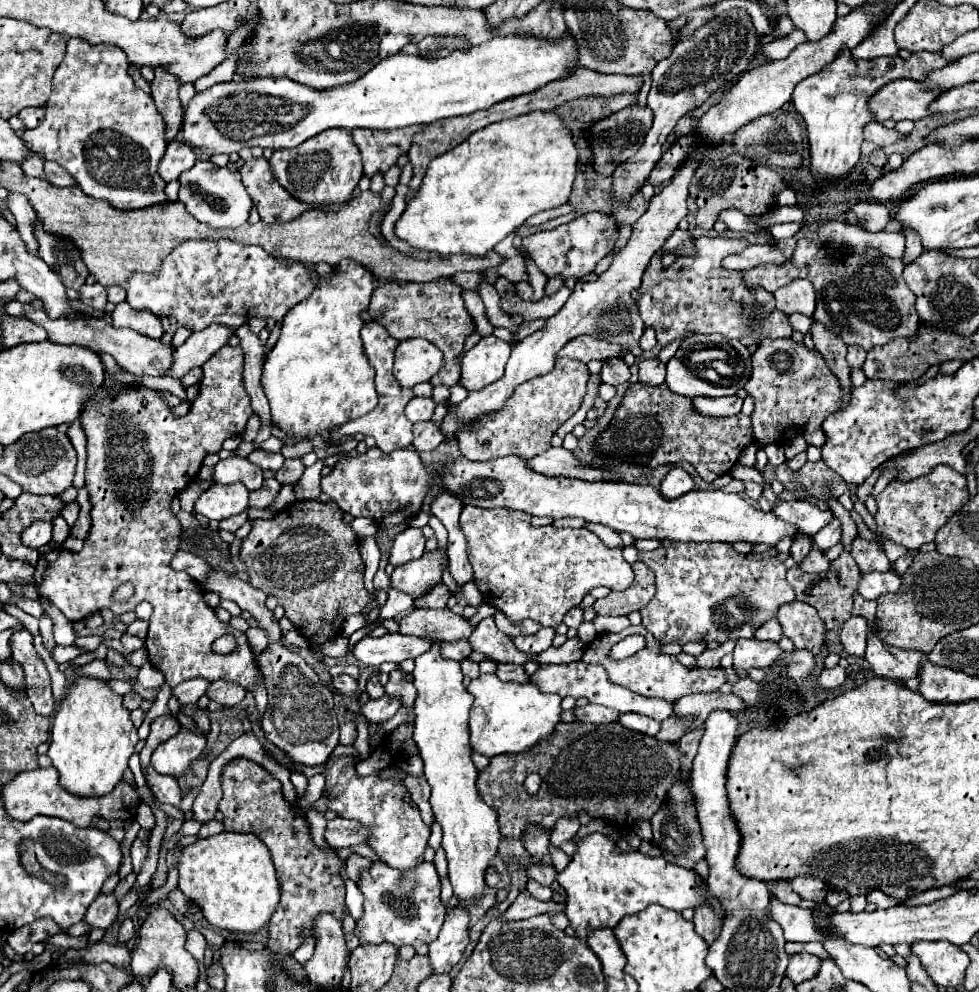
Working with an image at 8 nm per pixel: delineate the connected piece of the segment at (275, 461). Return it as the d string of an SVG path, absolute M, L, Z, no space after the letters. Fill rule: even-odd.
M253 450L249 456L247 456L249 462L261 466L263 470L279 470L283 466L283 454L269 454L265 450Z

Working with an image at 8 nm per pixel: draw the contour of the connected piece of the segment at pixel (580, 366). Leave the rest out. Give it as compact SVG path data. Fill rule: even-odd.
M557 358L555 368L549 374L517 386L515 394L507 398L499 412L465 424L459 434L455 434L461 454L473 462L485 462L509 454L531 460L543 454L547 448L551 448L551 438L555 436L557 428L579 410L587 392L587 382L589 370L583 362L571 358Z

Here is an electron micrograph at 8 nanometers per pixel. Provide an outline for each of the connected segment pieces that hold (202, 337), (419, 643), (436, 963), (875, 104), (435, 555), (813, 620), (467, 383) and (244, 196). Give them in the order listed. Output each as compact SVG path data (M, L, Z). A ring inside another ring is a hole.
M211 324L201 332L193 332L183 346L175 348L173 352L173 368L167 372L167 376L181 380L191 368L203 366L207 358L211 358L221 346L227 344L229 336L233 334L231 328Z
M385 634L381 638L365 636L353 648L359 664L381 666L383 662L401 664L407 658L417 658L431 648L431 642L425 638L403 636L403 634Z
M459 904L453 906L451 912L445 916L441 926L439 938L429 944L429 958L431 968L435 974L449 972L463 956L465 946L469 944L469 910Z
M895 80L871 96L869 108L877 122L887 118L915 122L931 116L927 112L927 104L931 104L939 94L943 94L943 88L927 88L915 80Z
M437 548L433 552L425 552L417 560L397 566L395 572L391 574L391 586L417 598L427 594L435 584L441 582L445 568L447 568L447 552Z
M799 600L783 604L777 614L783 634L795 642L797 648L805 648L817 654L825 644L825 624L813 606Z
M485 336L463 356L461 384L469 390L483 390L503 376L505 364L511 354L511 344L495 336Z
M197 160L191 170L181 174L179 182L181 182L179 202L183 202L187 212L195 216L199 222L209 224L211 228L239 228L241 224L247 222L253 202L237 170L233 172L227 166L215 166L209 160L207 162Z

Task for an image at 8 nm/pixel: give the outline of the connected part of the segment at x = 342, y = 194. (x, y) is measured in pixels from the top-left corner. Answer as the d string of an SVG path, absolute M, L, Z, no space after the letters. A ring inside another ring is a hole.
M343 128L321 132L319 136L313 136L311 140L299 144L299 148L275 150L269 164L275 180L289 194L293 194L297 200L317 206L329 206L349 200L363 176L359 148L351 140L351 132Z

